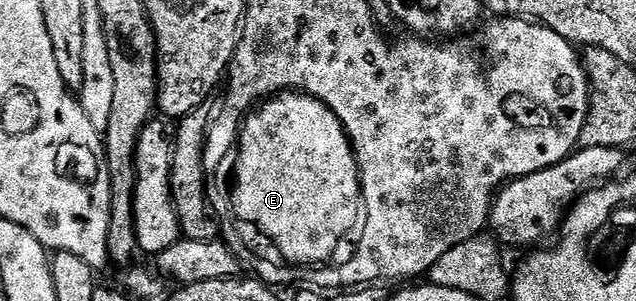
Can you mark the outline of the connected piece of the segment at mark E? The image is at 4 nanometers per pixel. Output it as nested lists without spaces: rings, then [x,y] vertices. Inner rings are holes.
[[[281,91],[276,95],[262,100],[242,120],[241,135],[237,138],[237,148],[235,150],[235,162],[237,166],[233,169],[233,181],[231,180],[231,196],[233,199],[233,213],[238,222],[245,221],[254,230],[262,229],[266,233],[268,240],[271,242],[274,250],[288,264],[298,267],[320,267],[334,260],[333,256],[337,253],[337,248],[341,245],[341,240],[349,232],[358,228],[359,222],[363,217],[363,196],[361,192],[361,169],[357,166],[357,156],[353,153],[353,144],[349,141],[348,134],[345,133],[345,127],[337,117],[331,107],[324,105],[317,97],[310,97],[304,91]]]

